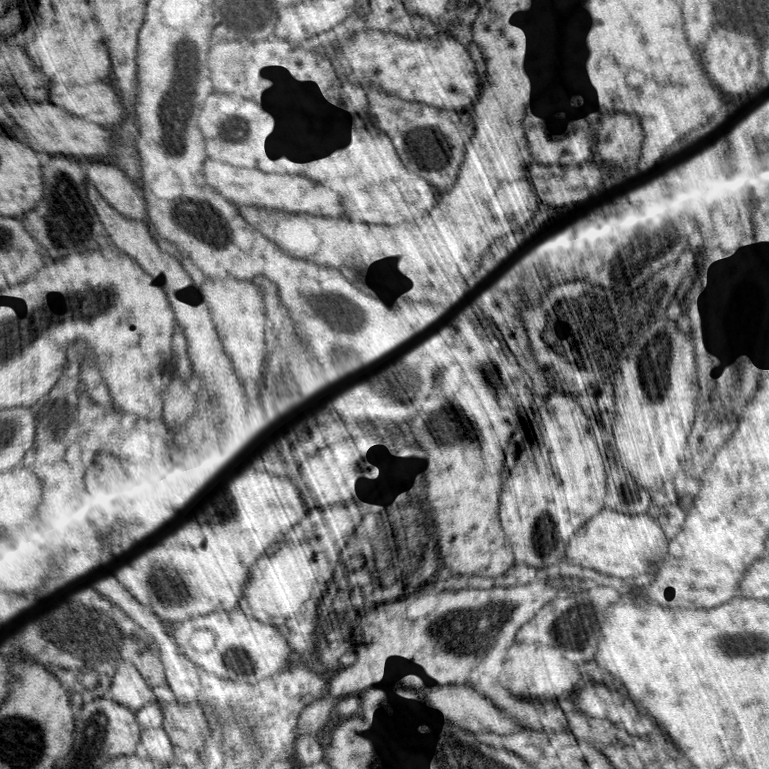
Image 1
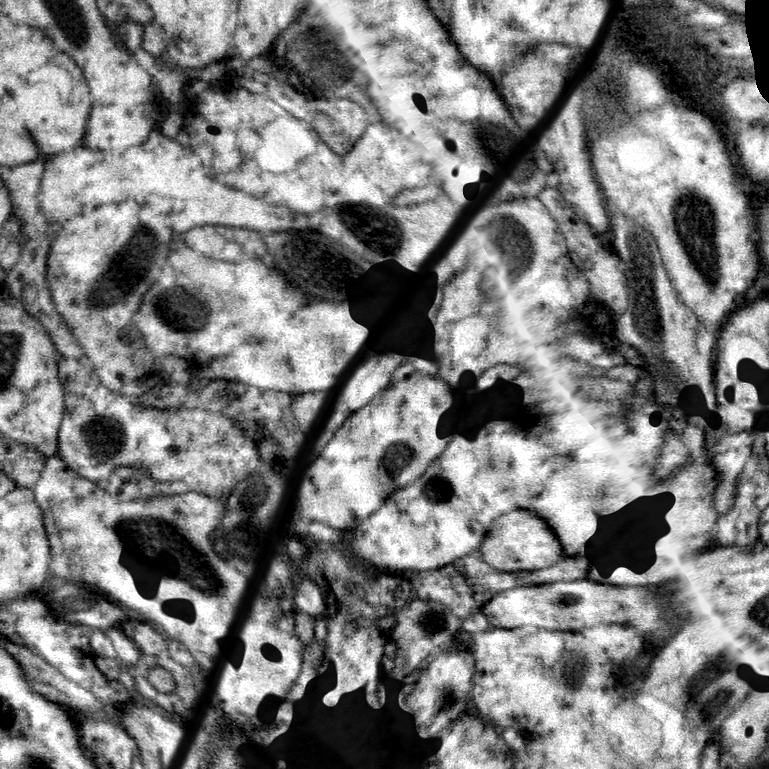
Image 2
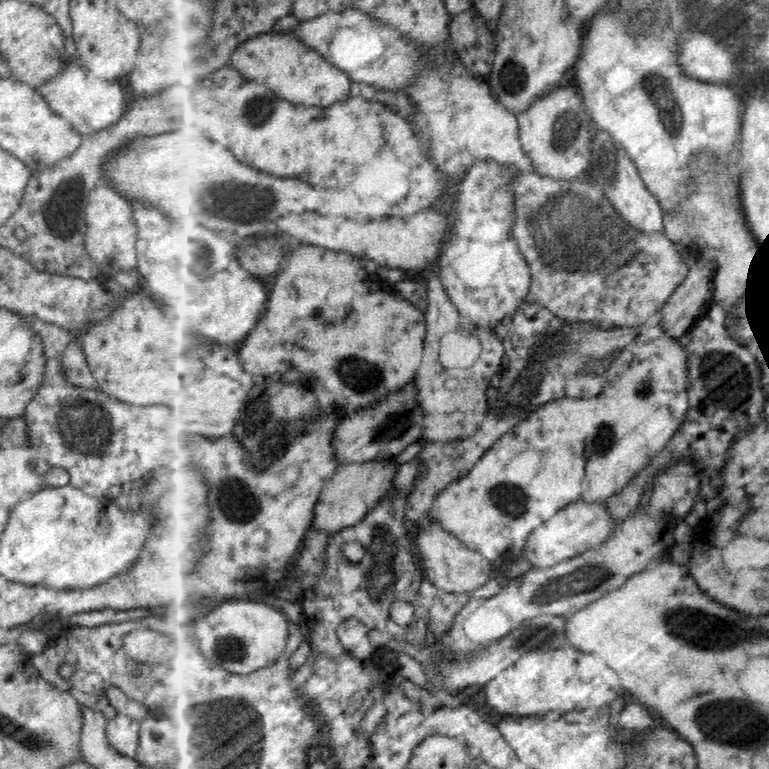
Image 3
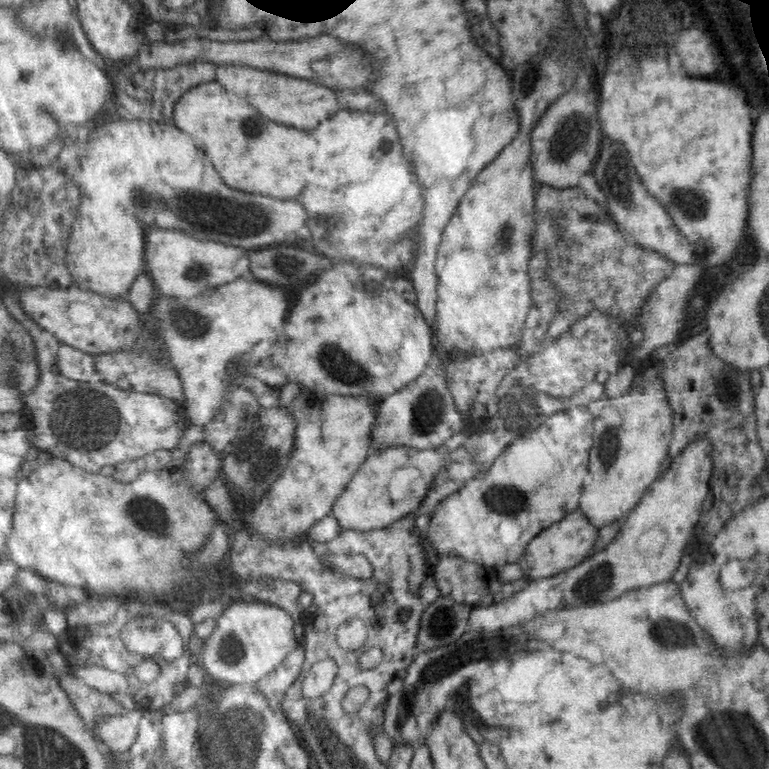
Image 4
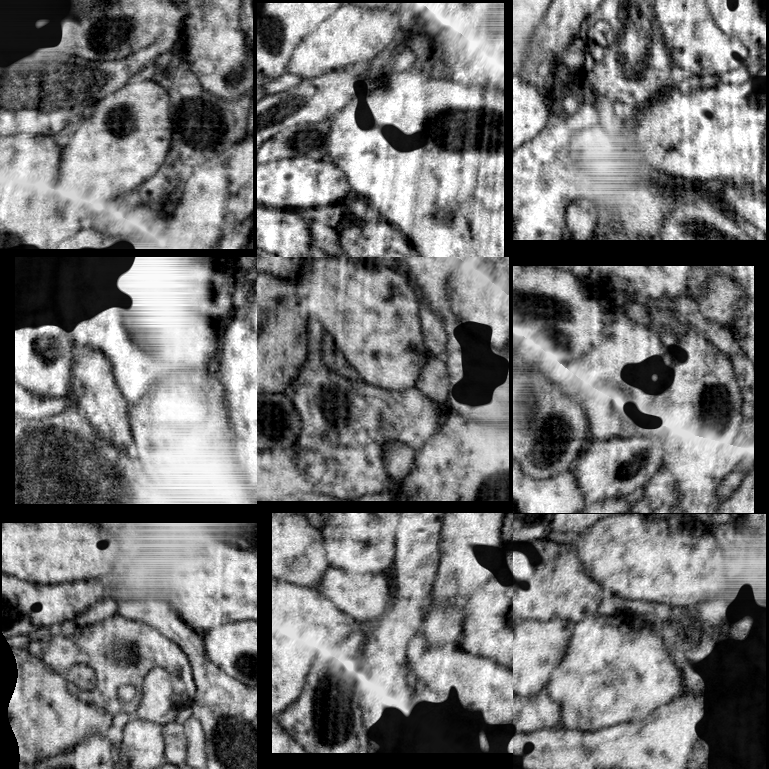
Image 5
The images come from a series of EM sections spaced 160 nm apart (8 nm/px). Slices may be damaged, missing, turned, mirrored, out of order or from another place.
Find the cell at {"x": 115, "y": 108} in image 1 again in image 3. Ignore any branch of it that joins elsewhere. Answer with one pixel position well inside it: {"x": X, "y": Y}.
{"x": 89, "y": 105}

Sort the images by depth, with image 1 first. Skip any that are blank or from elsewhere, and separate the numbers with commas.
1, 5, 3, 4, 2

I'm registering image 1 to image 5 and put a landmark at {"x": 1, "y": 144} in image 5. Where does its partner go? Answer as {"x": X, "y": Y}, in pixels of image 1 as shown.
{"x": 550, "y": 400}

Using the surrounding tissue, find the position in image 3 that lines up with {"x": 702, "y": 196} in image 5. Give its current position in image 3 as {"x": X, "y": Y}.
{"x": 441, "y": 705}

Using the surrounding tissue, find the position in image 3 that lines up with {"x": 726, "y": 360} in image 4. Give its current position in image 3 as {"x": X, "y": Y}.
{"x": 729, "y": 355}

